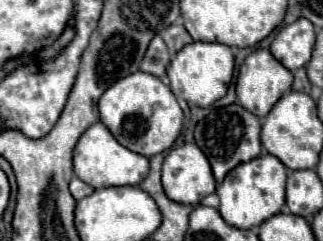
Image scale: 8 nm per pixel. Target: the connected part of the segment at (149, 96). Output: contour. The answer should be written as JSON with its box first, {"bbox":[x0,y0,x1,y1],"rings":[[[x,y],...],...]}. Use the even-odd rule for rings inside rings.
{"bbox":[99,72,183,158],"rings":[[[147,72],[129,74],[109,86],[99,100],[99,112],[101,122],[111,130],[119,144],[147,158],[169,150],[183,128],[183,110],[179,108],[177,98],[169,86]]]}

